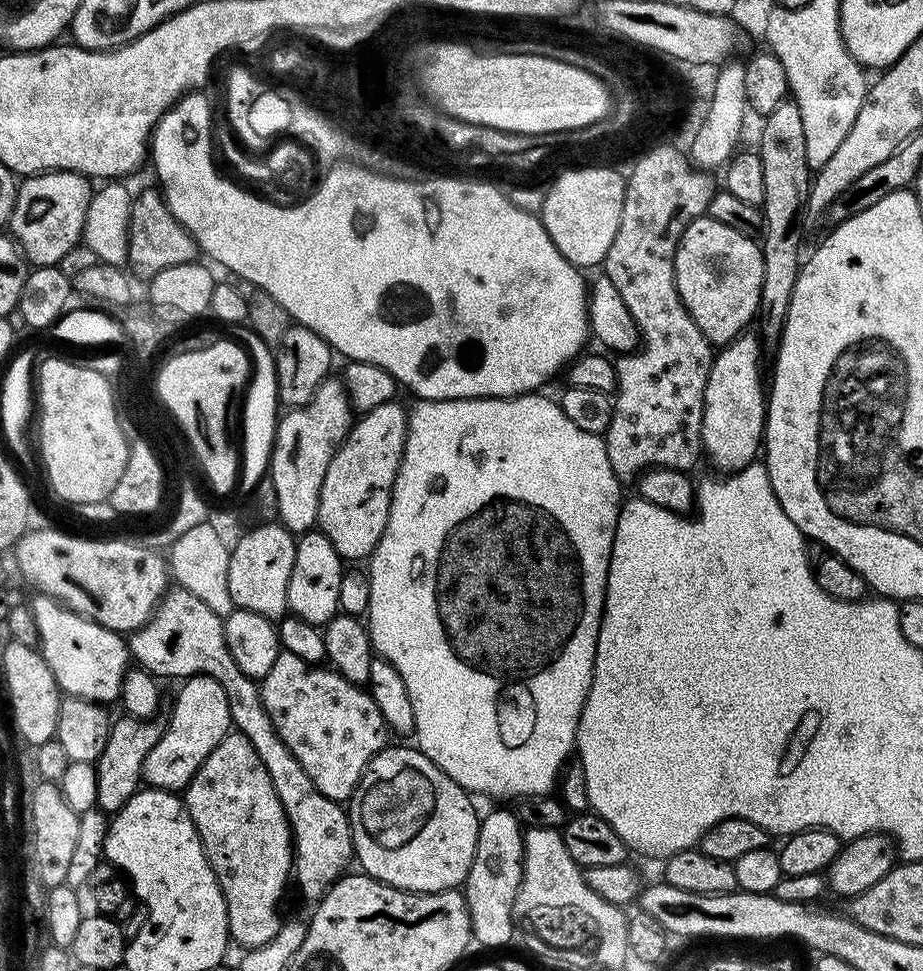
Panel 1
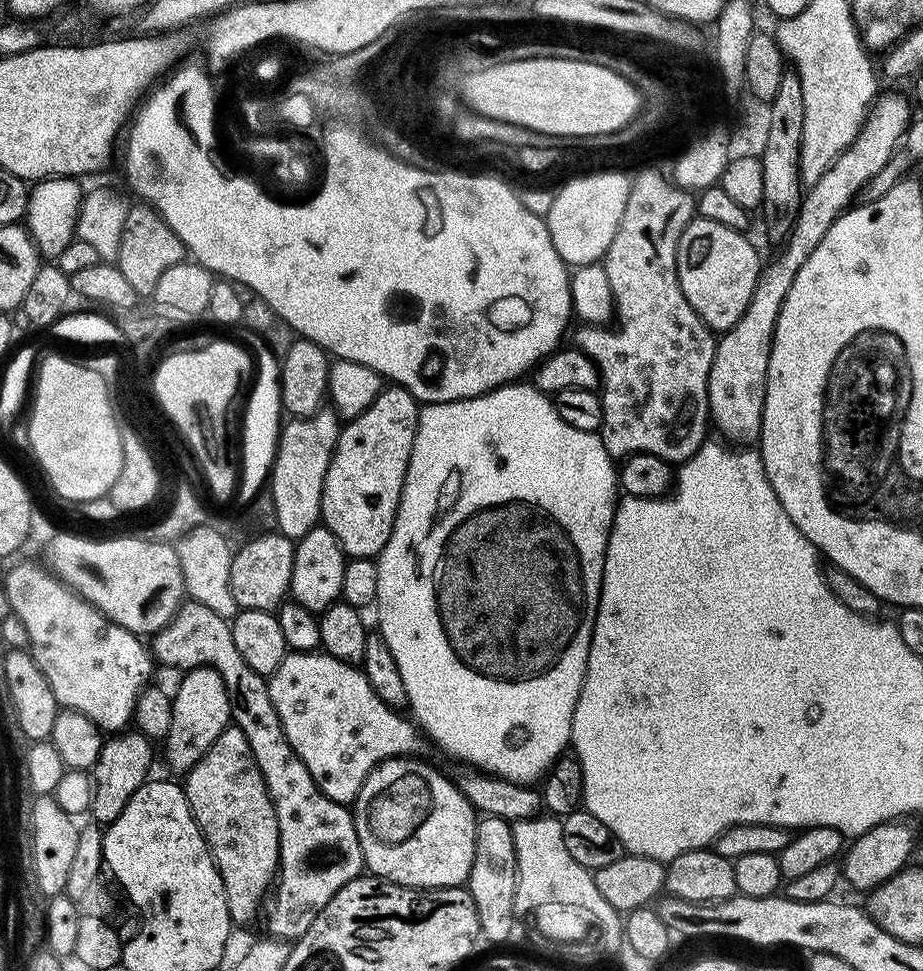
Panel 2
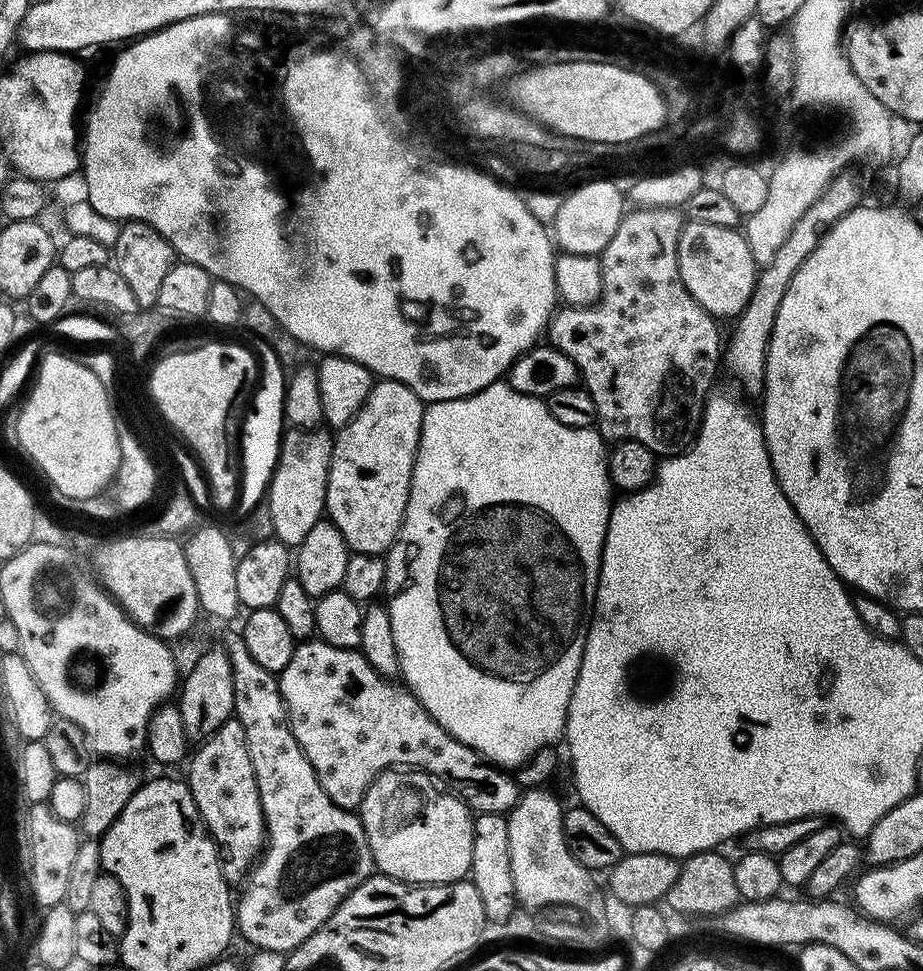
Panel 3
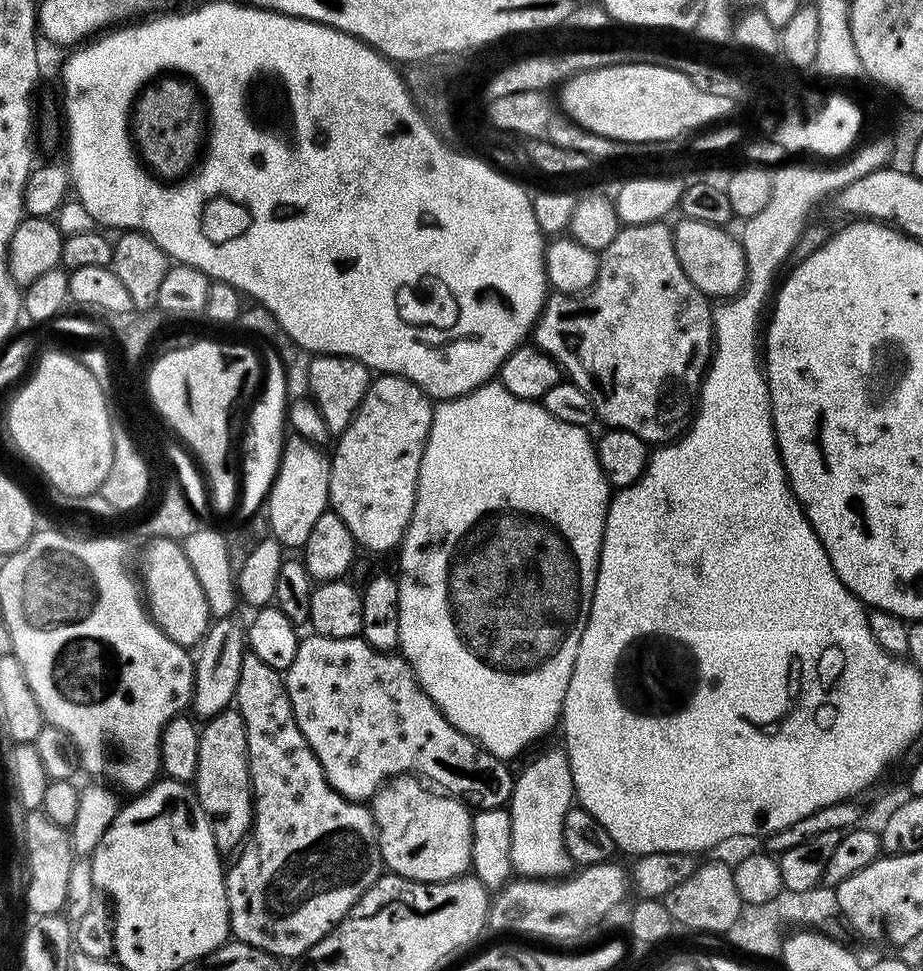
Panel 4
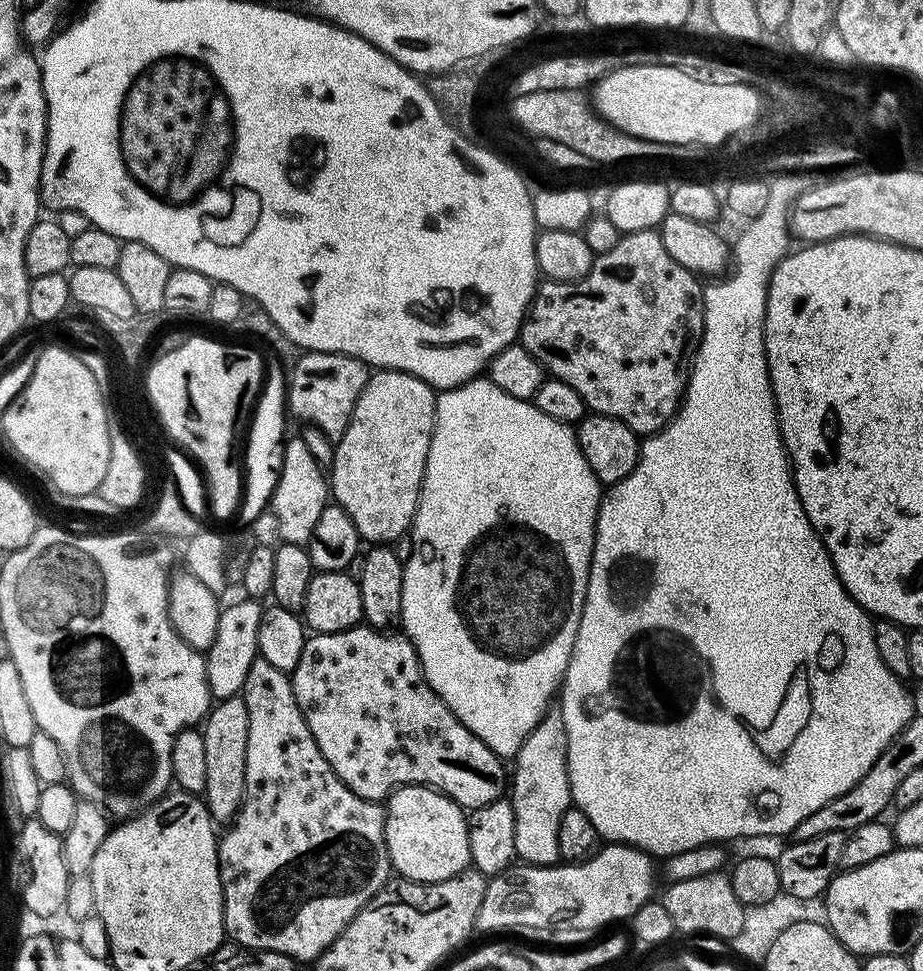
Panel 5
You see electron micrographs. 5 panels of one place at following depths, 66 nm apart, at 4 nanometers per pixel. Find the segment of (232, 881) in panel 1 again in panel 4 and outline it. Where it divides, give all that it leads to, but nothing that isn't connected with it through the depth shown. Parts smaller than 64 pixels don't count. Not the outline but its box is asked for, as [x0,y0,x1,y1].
[194,706,252,854]

